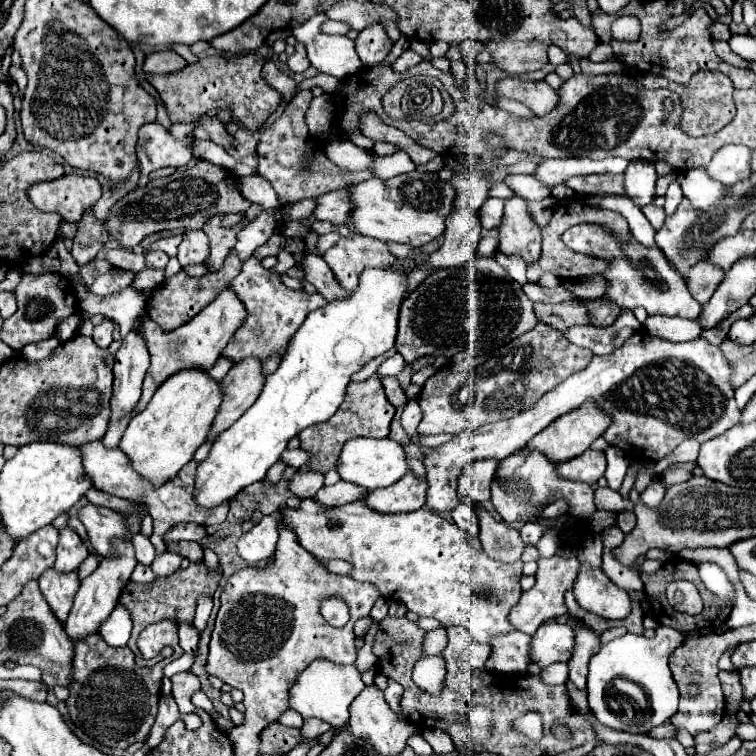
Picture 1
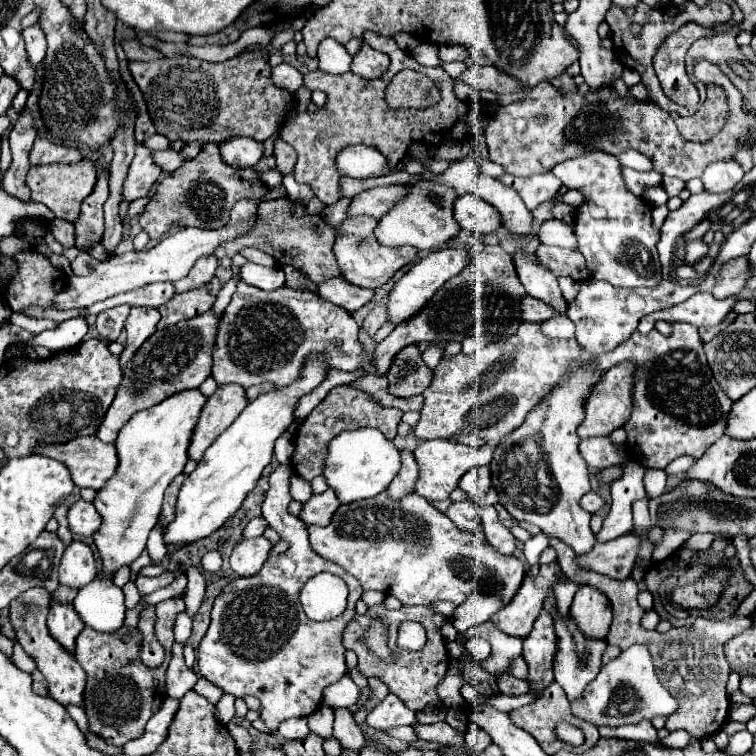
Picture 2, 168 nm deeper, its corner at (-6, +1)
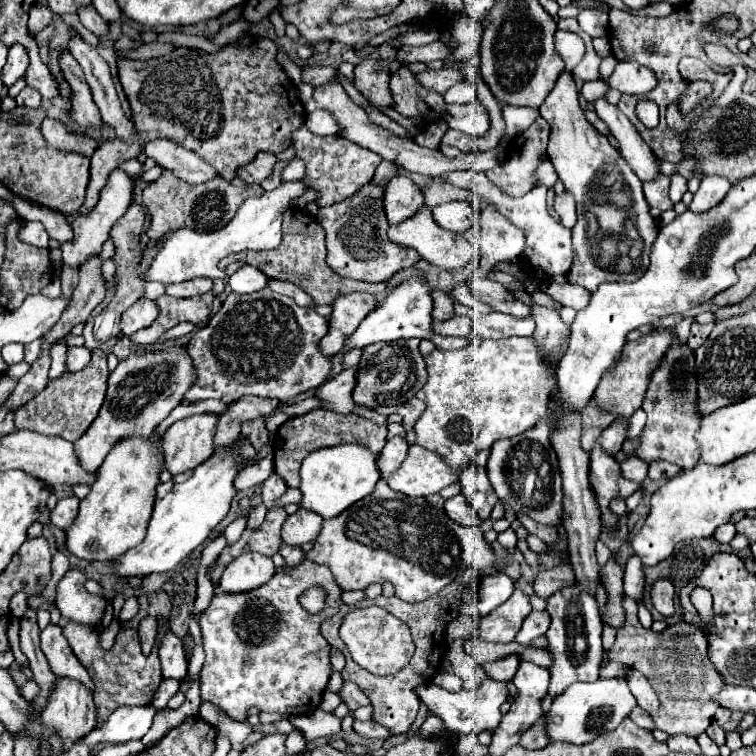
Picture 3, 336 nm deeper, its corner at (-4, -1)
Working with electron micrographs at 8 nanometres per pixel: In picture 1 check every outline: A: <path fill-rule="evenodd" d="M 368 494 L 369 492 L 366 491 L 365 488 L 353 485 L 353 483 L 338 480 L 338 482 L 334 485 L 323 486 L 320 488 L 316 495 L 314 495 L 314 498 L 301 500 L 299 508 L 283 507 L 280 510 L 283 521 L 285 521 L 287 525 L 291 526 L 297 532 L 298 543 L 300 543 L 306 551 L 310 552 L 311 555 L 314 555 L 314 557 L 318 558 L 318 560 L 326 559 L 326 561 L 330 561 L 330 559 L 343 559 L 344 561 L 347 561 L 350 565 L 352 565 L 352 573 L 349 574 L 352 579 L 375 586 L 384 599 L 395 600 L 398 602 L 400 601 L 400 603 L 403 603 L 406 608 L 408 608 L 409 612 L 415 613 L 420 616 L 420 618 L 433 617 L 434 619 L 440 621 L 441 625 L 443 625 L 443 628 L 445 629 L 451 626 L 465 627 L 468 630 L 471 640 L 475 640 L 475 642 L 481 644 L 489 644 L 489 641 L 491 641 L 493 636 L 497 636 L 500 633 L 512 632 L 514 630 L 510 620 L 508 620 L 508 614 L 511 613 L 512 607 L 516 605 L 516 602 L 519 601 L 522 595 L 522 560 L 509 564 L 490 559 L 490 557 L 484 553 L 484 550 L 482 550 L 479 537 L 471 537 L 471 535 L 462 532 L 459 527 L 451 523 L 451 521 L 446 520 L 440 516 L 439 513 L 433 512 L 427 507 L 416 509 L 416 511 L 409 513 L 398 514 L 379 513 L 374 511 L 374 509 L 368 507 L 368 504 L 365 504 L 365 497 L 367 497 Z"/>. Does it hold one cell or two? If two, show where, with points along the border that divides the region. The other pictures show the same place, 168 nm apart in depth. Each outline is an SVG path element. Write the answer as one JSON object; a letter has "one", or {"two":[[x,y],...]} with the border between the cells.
{"A":{"two":[[312,498],[325,507],[340,506],[354,500],[364,499]]}}

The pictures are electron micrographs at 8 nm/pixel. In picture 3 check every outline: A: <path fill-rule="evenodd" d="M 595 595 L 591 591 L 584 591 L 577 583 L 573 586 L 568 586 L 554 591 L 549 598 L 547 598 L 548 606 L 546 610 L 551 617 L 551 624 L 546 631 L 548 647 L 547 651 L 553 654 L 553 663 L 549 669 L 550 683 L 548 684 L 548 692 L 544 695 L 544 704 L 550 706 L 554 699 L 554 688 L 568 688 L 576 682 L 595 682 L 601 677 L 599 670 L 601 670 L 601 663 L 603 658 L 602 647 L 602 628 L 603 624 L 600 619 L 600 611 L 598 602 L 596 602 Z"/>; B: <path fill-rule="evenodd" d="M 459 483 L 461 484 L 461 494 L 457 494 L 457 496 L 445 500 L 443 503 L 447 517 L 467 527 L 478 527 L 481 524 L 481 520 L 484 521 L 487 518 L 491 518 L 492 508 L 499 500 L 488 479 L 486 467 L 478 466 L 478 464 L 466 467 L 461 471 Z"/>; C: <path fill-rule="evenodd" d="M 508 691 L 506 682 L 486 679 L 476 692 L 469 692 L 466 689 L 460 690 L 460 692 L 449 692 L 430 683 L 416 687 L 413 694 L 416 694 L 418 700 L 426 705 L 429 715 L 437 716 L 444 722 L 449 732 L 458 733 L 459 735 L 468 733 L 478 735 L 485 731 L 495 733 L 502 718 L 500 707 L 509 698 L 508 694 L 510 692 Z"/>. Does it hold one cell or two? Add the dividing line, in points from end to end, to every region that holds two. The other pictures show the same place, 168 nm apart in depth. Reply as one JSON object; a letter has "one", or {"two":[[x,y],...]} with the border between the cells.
{"A":"one","B":{"two":[[461,492],[471,506],[481,519]]},"C":"one"}

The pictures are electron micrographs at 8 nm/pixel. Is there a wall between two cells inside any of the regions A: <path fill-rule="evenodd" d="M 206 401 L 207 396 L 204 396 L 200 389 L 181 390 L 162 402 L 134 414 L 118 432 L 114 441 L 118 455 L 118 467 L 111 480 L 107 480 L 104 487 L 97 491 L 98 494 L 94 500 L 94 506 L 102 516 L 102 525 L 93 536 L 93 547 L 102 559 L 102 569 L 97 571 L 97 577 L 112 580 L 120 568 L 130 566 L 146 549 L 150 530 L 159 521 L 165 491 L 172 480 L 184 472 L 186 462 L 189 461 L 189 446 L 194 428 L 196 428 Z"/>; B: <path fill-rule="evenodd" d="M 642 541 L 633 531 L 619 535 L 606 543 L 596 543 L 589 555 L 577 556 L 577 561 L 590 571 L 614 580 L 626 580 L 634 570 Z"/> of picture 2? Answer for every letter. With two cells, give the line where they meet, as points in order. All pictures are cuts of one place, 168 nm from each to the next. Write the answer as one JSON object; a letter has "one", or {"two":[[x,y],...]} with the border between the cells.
{"A":"one","B":"one"}

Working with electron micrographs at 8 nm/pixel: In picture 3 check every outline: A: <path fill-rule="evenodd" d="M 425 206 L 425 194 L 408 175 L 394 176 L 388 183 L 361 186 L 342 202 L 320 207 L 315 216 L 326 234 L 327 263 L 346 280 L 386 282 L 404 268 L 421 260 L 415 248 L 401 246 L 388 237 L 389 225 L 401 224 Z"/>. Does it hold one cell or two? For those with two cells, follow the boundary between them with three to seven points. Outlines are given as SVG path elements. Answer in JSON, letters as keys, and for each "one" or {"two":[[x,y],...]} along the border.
{"A":{"two":[[385,183],[382,203],[389,224]]}}

